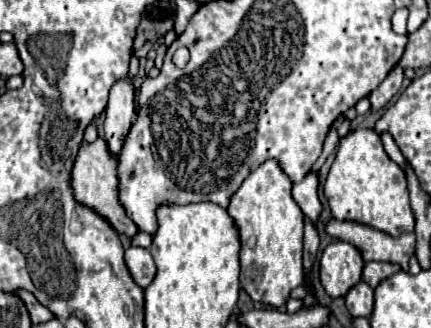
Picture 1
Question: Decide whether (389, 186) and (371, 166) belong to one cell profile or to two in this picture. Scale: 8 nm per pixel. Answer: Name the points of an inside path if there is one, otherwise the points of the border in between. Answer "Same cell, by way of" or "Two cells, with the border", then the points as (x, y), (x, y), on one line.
Same cell, by way of (390, 185)

